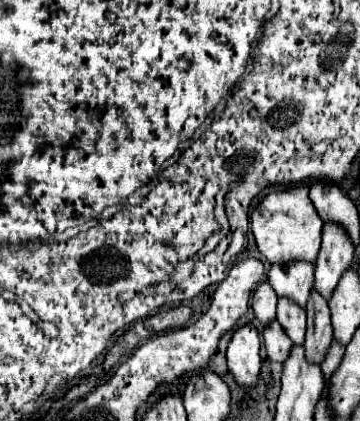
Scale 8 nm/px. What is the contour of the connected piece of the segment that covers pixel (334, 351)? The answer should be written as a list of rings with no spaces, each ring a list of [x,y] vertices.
[[[332,342],[332,348],[330,348],[330,352],[328,352],[328,358],[322,362],[322,372],[324,372],[324,376],[326,376],[326,386],[328,386],[330,374],[340,366],[342,356],[344,356],[344,346]]]

